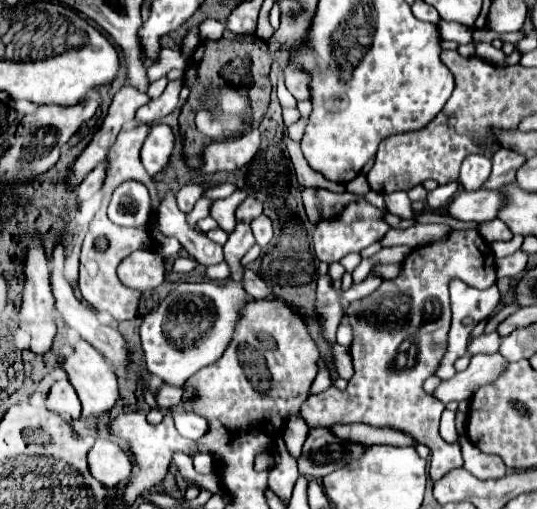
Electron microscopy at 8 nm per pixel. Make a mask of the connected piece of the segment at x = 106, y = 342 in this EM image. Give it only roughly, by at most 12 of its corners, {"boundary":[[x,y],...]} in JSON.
{"boundary":[[64,247],[50,255],[56,309],[114,367],[126,365],[126,341],[102,325],[66,283]]}

